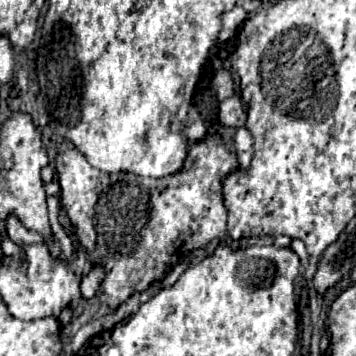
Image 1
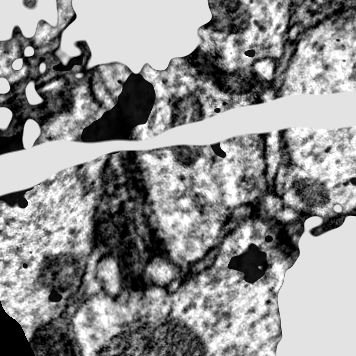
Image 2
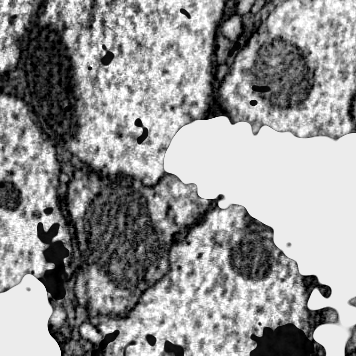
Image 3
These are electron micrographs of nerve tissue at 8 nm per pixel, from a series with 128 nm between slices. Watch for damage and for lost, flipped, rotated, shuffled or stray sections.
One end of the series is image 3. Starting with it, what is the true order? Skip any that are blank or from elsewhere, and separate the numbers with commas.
3, 1, 2

